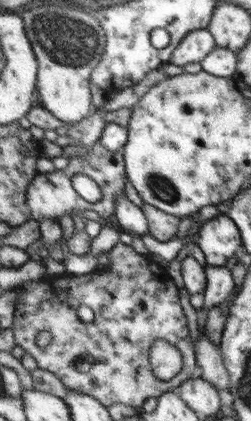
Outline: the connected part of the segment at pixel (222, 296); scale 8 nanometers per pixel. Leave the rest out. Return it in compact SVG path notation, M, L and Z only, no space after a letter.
M205 265L204 275L206 278L203 292L203 306L201 309L209 310L221 302L225 302L235 290L235 283L227 267L214 267Z

